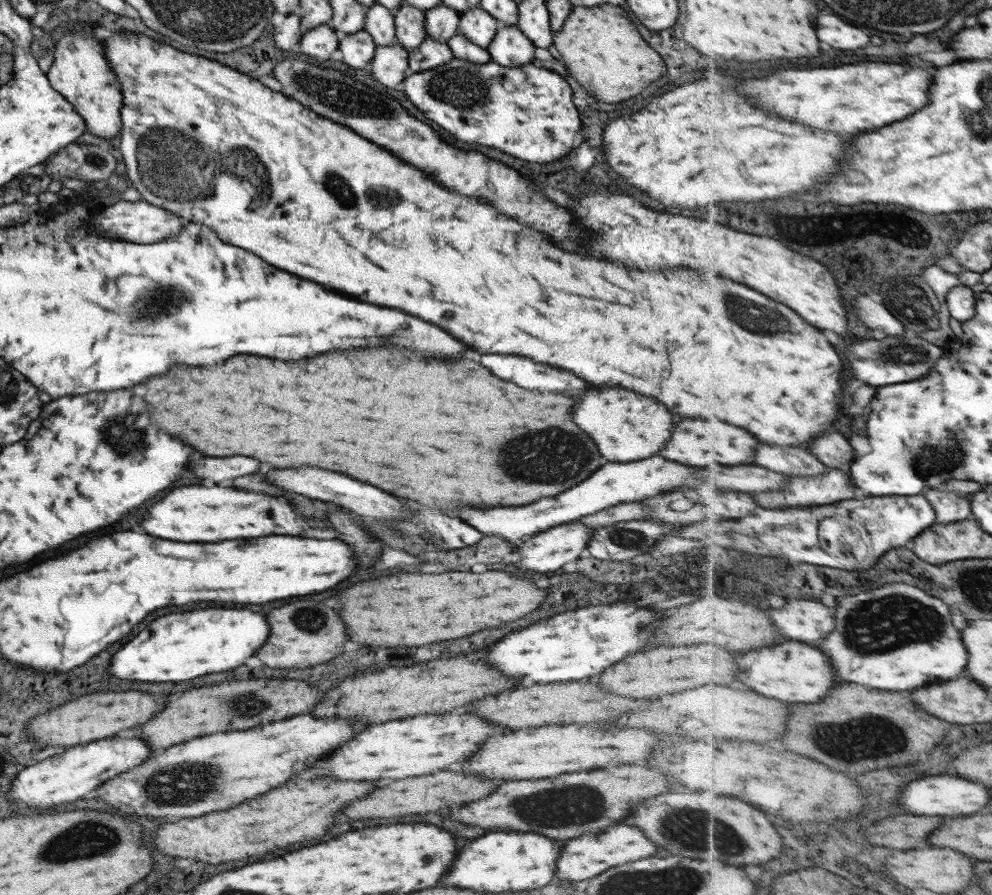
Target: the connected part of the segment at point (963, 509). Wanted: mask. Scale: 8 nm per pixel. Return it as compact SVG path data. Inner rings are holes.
M929 488L924 491L927 500L937 512L937 522L939 524L951 524L959 522L971 516L971 502L969 496L961 498L953 492L940 488Z

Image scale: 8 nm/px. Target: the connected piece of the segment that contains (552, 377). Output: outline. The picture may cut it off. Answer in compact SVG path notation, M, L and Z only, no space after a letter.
M483 354L479 362L497 378L513 382L521 388L541 392L569 392L569 394L581 394L585 390L585 382L575 378L573 374L531 362L529 358L513 354Z

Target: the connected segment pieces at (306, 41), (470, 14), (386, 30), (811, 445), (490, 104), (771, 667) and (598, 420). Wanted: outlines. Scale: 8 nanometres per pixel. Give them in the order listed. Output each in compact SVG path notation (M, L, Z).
M326 23L304 32L297 48L307 62L325 62L337 50L338 37L339 35Z
M475 6L460 14L456 32L463 34L463 38L471 40L471 44L475 43L479 45L479 48L487 48L498 28L499 24L495 18L491 17L491 14Z
M373 2L371 6L365 8L365 20L362 30L365 30L375 46L389 46L397 42L395 38L395 26L393 12L387 10L385 6Z
M821 432L803 447L811 450L828 467L841 468L845 463L852 464L855 453L849 439L839 432Z
M451 58L449 62L431 70L407 74L400 89L429 122L449 132L455 140L493 146L525 162L551 162L565 156L571 150L573 136L579 132L581 124L571 102L571 90L567 82L554 71L538 68L529 62L519 68L503 68L491 61L487 64L473 64Z
M785 642L773 648L767 646L751 650L743 656L735 656L735 662L737 668L741 666L737 678L741 678L745 686L751 686L755 688L755 692L777 698L781 702L819 702L837 682L827 656L821 650L803 642Z
M589 388L571 410L573 422L595 442L597 452L609 462L633 462L657 454L667 442L671 414L653 398L643 398L623 388Z

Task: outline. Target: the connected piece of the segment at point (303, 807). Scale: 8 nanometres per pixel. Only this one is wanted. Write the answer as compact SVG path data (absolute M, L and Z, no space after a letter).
M289 778L285 786L273 788L229 810L205 814L199 818L183 818L159 826L153 836L153 848L167 856L193 858L205 864L221 864L229 860L243 860L247 856L259 856L271 852L273 848L283 848L289 842L293 844L319 838L329 826L335 810L341 810L347 802L361 798L369 790L371 786L367 786L367 782Z

